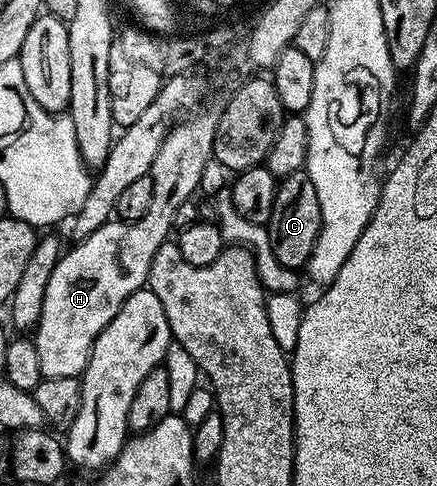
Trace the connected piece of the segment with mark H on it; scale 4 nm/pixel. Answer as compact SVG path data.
M196 115L193 119L188 119L185 123L177 122L169 131L168 135L162 141L162 145L158 149L158 157L154 157L154 165L150 172L154 181L154 197L150 200L150 209L146 209L146 217L142 217L136 223L126 223L123 221L109 221L104 223L94 233L90 233L90 237L79 240L75 245L61 254L60 260L54 265L54 273L50 273L50 281L46 285L46 297L42 301L42 317L40 324L34 329L34 342L38 349L38 361L42 361L42 373L45 379L57 379L58 377L80 377L83 376L88 358L92 352L94 341L98 337L98 333L102 333L102 329L106 329L106 325L110 325L110 321L114 321L114 317L118 313L118 309L122 309L122 305L127 299L141 290L148 282L148 274L150 273L150 265L154 261L154 253L158 253L158 249L169 238L168 234L173 234L174 213L178 213L178 205L182 205L182 201L192 199L193 196L200 191L200 182L202 181L202 173L206 169L206 165L213 162L212 146L214 145L214 137L216 136L216 120L217 116L213 115Z

